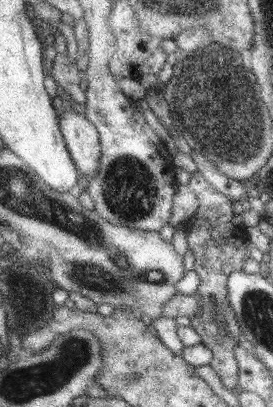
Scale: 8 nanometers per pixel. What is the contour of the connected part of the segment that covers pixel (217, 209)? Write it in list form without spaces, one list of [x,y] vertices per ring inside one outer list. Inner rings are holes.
[[[197,170],[190,172],[186,184],[198,202],[192,218],[186,223],[186,244],[187,250],[194,257],[193,270],[199,279],[194,294],[198,308],[187,317],[190,327],[203,336],[204,343],[209,343],[212,353],[209,365],[212,370],[221,378],[221,383],[227,389],[234,390],[237,385],[238,367],[233,348],[242,337],[242,331],[229,303],[227,279],[232,272],[243,271],[244,260],[249,258],[247,233],[243,226],[232,224],[232,200],[215,191]]]

